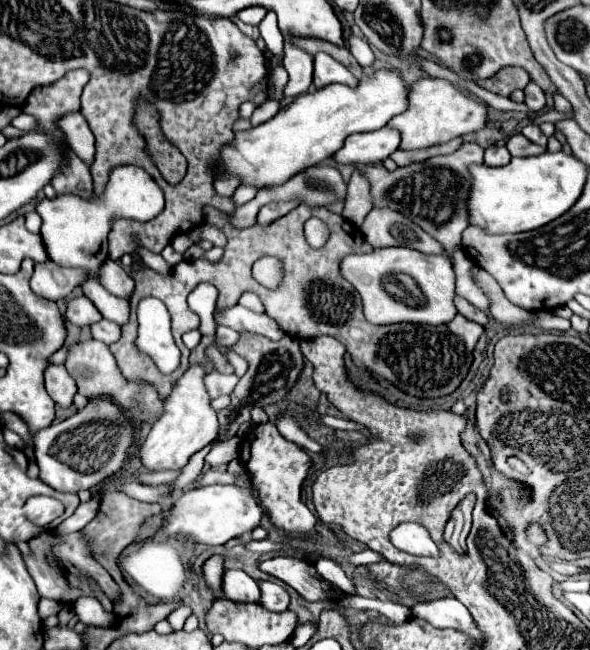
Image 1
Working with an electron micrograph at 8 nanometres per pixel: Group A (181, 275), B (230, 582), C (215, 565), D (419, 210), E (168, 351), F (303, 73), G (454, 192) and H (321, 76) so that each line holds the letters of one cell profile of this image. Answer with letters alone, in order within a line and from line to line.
A
B
C
D G
E
F
H

